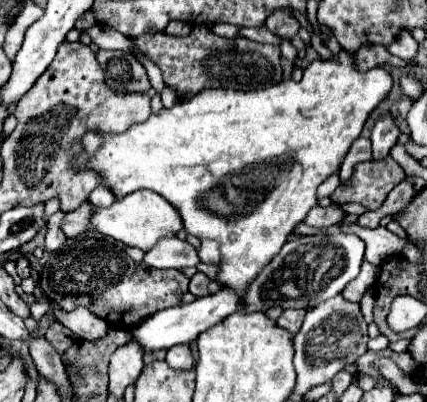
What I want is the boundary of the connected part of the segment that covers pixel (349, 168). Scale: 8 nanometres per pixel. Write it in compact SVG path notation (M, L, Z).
M357 138L351 144L351 148L347 152L347 158L341 164L341 182L349 180L349 176L353 174L355 164L367 162L367 160L371 160L371 142L369 142L369 138Z

